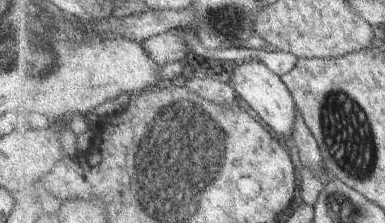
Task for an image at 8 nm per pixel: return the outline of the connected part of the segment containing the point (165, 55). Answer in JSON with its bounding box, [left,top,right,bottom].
[143,30,192,67]

